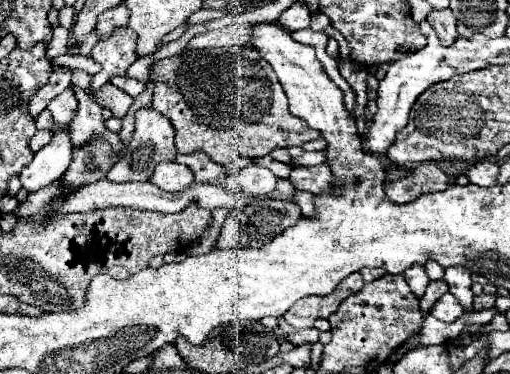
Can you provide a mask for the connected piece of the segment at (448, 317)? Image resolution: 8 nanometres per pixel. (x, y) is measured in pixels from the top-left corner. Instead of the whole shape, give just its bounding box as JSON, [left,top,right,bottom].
[431,292,463,322]

